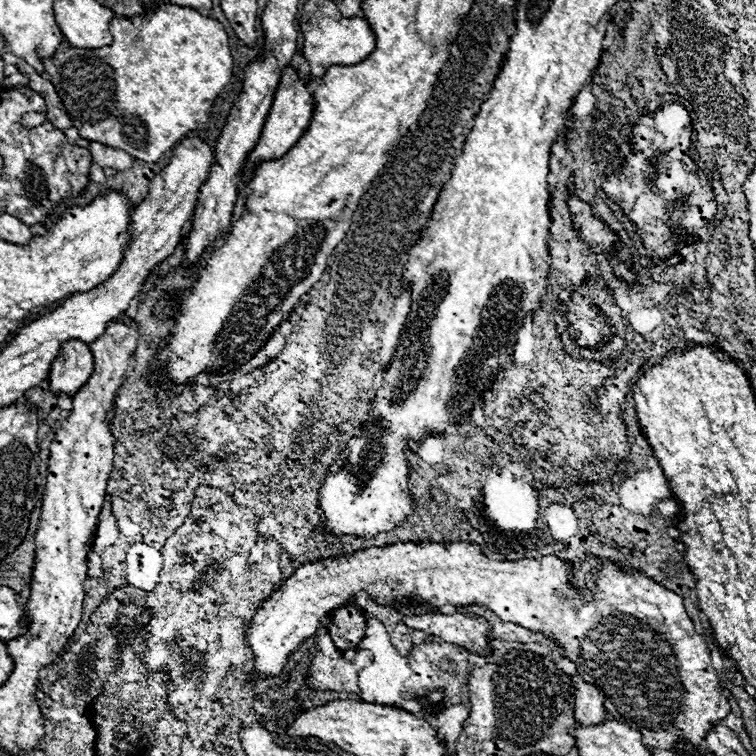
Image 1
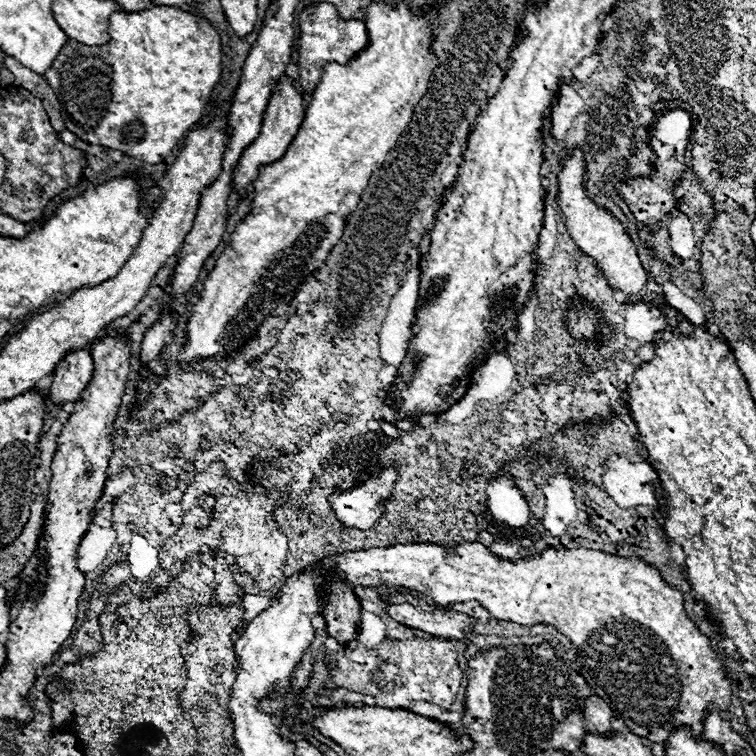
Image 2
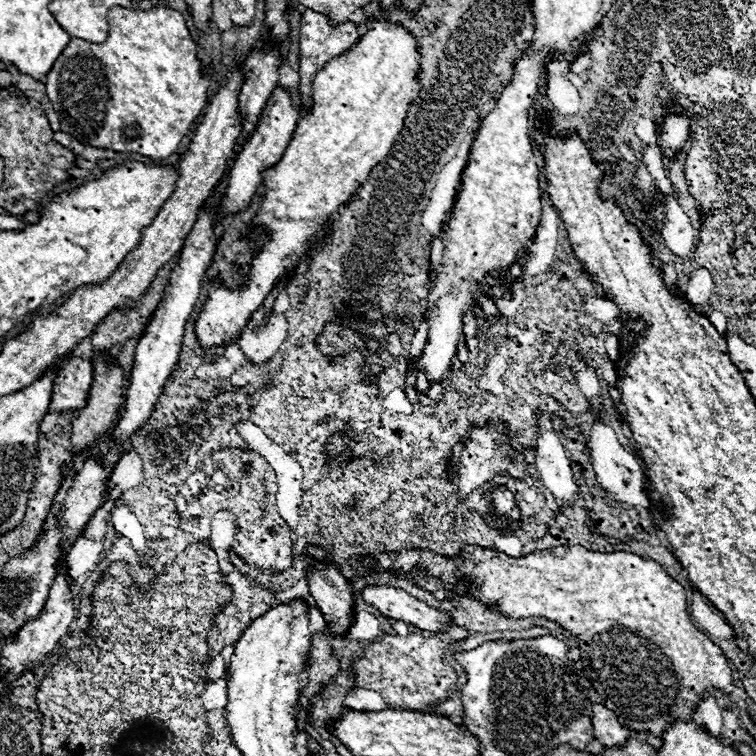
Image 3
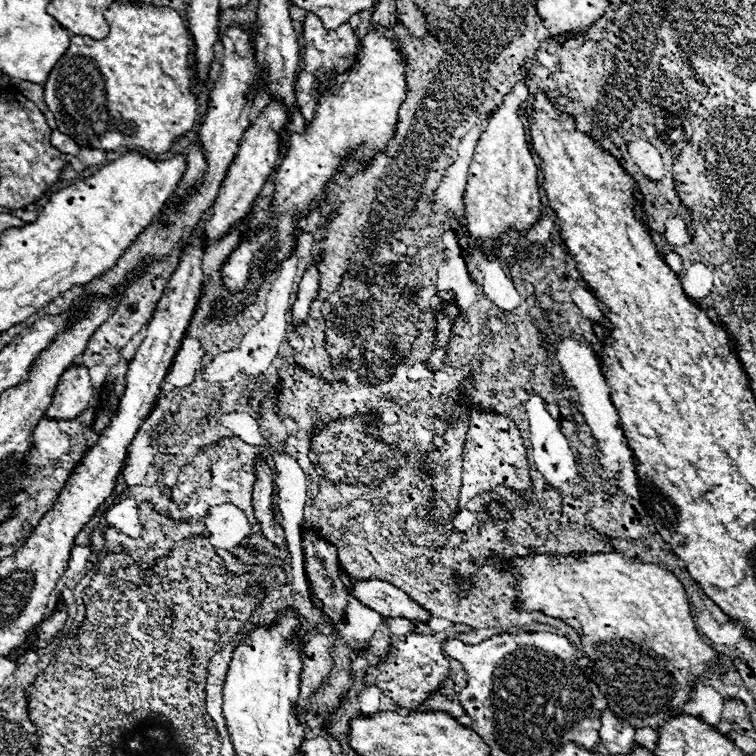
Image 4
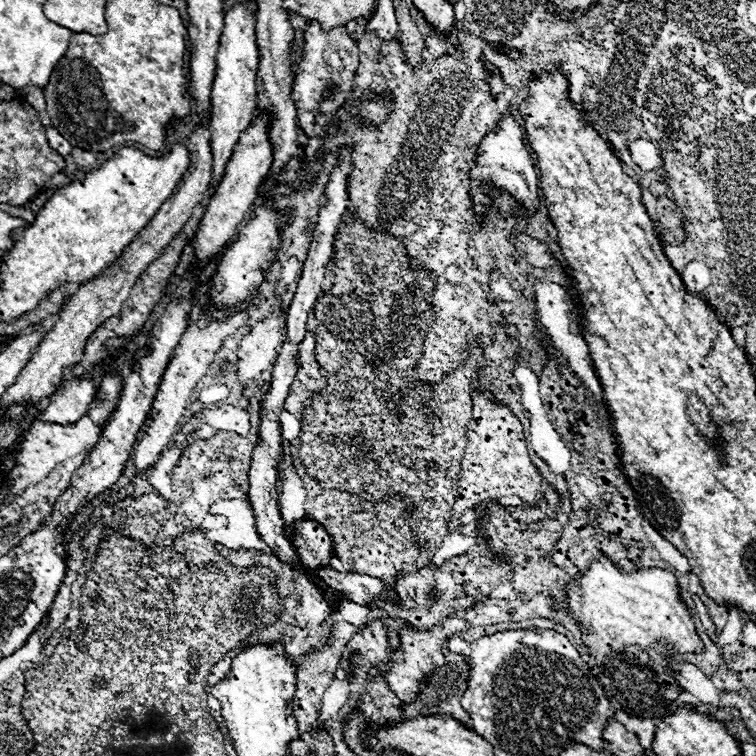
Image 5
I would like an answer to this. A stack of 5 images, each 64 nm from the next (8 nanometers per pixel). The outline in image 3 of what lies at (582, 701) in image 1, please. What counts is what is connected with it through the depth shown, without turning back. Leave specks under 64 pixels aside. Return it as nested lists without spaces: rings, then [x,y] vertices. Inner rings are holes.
[[[594,704],[592,708],[592,726],[594,726],[594,736],[606,746],[620,746],[630,736],[630,732],[620,726],[616,714],[602,704]]]

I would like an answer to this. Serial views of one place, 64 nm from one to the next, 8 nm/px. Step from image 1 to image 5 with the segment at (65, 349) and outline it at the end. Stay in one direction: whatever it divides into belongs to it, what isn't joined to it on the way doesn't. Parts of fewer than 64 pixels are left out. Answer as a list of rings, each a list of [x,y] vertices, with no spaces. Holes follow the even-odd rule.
[[[72,376],[70,380],[64,380],[60,388],[52,394],[50,404],[44,408],[40,418],[44,422],[74,424],[88,412],[94,400],[94,394],[96,394],[96,388],[92,386],[90,378]]]

